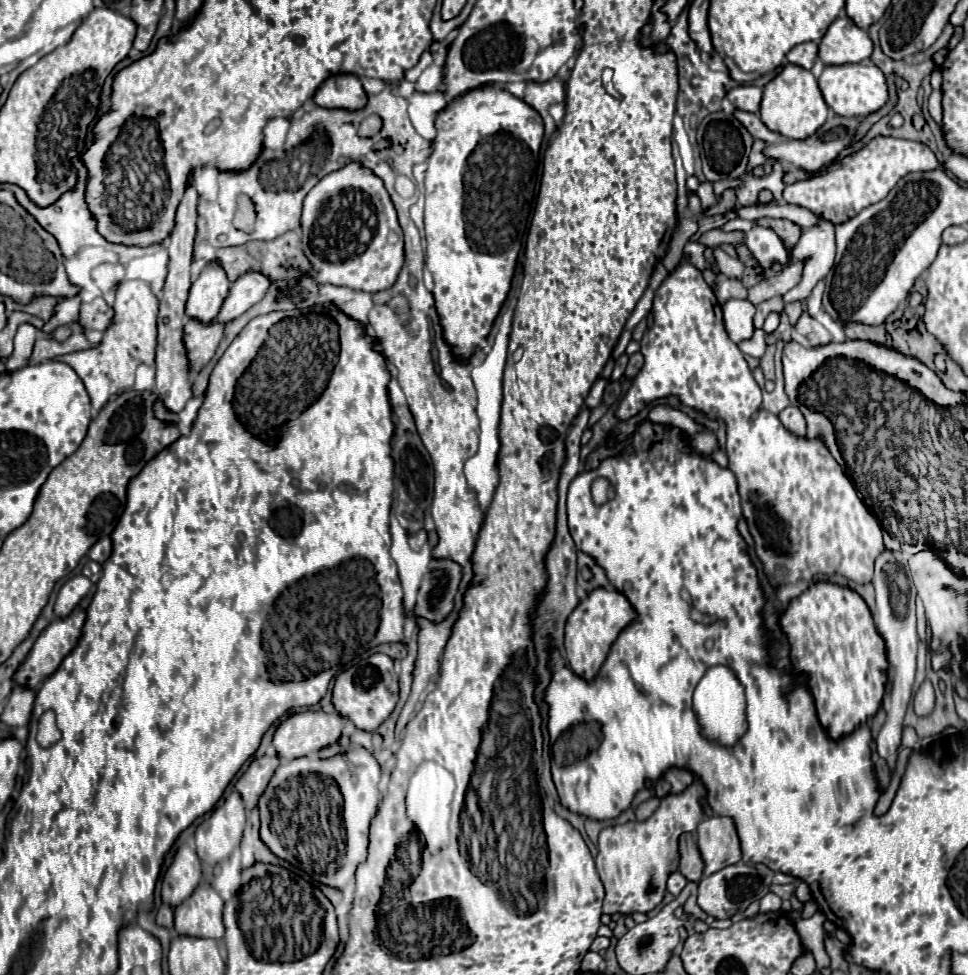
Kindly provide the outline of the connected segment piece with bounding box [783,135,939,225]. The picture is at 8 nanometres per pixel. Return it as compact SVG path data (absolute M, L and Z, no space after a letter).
M873 137L865 147L859 151L833 161L825 173L813 173L805 181L797 181L785 187L783 199L787 203L807 207L817 217L823 217L835 225L855 217L861 209L881 201L887 193L897 185L901 177L913 171L933 171L939 167L935 153L919 143L909 139L895 139L895 137Z

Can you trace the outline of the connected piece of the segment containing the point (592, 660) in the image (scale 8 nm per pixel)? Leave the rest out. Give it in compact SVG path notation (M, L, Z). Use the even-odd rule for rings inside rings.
M595 589L589 593L587 599L583 599L573 613L567 619L565 625L565 653L569 667L575 675L579 675L585 681L593 681L597 671L601 669L609 647L617 639L617 635L635 619L635 609L631 603L617 591L613 589Z

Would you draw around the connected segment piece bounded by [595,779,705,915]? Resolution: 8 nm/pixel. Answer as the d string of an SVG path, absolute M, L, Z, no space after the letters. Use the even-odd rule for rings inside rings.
M699 779L679 795L665 795L659 809L645 821L627 821L623 825L605 827L599 833L599 855L595 859L599 877L605 887L603 913L649 913L655 909L663 895L667 877L679 869L677 839L683 831L695 831L703 819L705 787Z

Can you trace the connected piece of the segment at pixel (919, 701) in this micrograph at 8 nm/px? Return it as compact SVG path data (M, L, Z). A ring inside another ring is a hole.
M925 679L921 683L921 687L917 689L917 693L913 697L913 705L915 705L915 713L919 717L925 717L925 715L929 715L933 711L933 707L935 707L935 691L933 691L933 685L931 685L929 679Z

